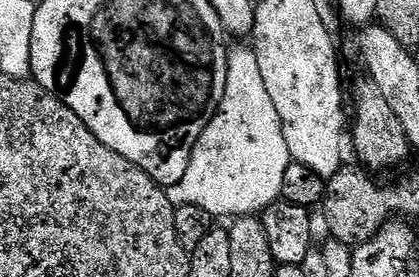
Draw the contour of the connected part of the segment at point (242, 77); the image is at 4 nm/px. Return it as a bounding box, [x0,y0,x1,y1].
[168,46,291,217]

